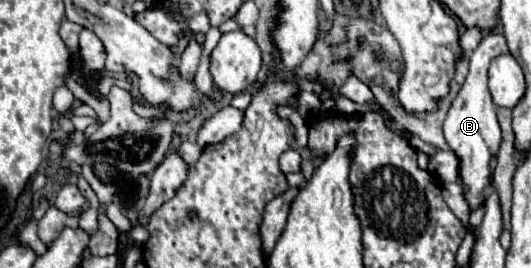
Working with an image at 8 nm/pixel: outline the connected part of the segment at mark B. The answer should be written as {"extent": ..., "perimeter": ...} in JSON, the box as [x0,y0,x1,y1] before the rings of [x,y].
{"extent":[443,31,509,209],"perimeter":[[[495,31],[487,33],[481,39],[479,47],[471,53],[467,79],[465,79],[461,91],[457,93],[455,101],[451,103],[451,109],[449,109],[445,125],[443,125],[443,133],[445,133],[449,147],[461,159],[459,175],[461,175],[461,183],[465,187],[465,195],[467,195],[471,209],[477,209],[481,205],[481,201],[485,199],[483,191],[491,181],[491,173],[495,169],[495,155],[497,155],[499,143],[501,143],[501,129],[499,129],[499,123],[495,117],[495,107],[491,101],[491,93],[487,93],[489,63],[493,61],[493,57],[497,57],[501,53],[509,53],[509,49],[505,45],[505,37]]]}

